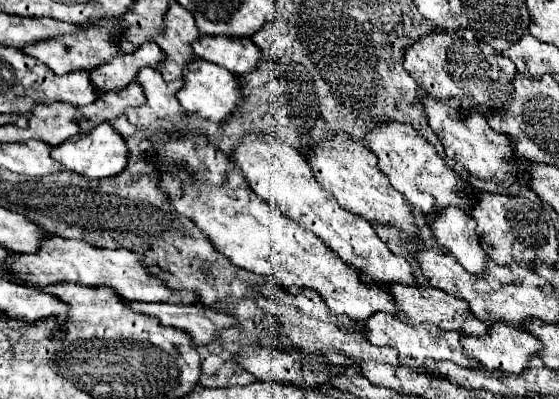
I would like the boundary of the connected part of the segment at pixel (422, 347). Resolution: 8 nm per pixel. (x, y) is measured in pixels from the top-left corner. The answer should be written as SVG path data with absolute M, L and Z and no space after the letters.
M376 312L370 316L364 324L364 336L374 344L374 346L392 346L398 350L400 364L408 368L422 368L424 358L434 358L434 360L452 360L454 364L476 364L476 360L468 360L460 348L460 334L458 332L446 332L436 328L436 324L416 324L410 326L402 322L400 318L384 312Z

